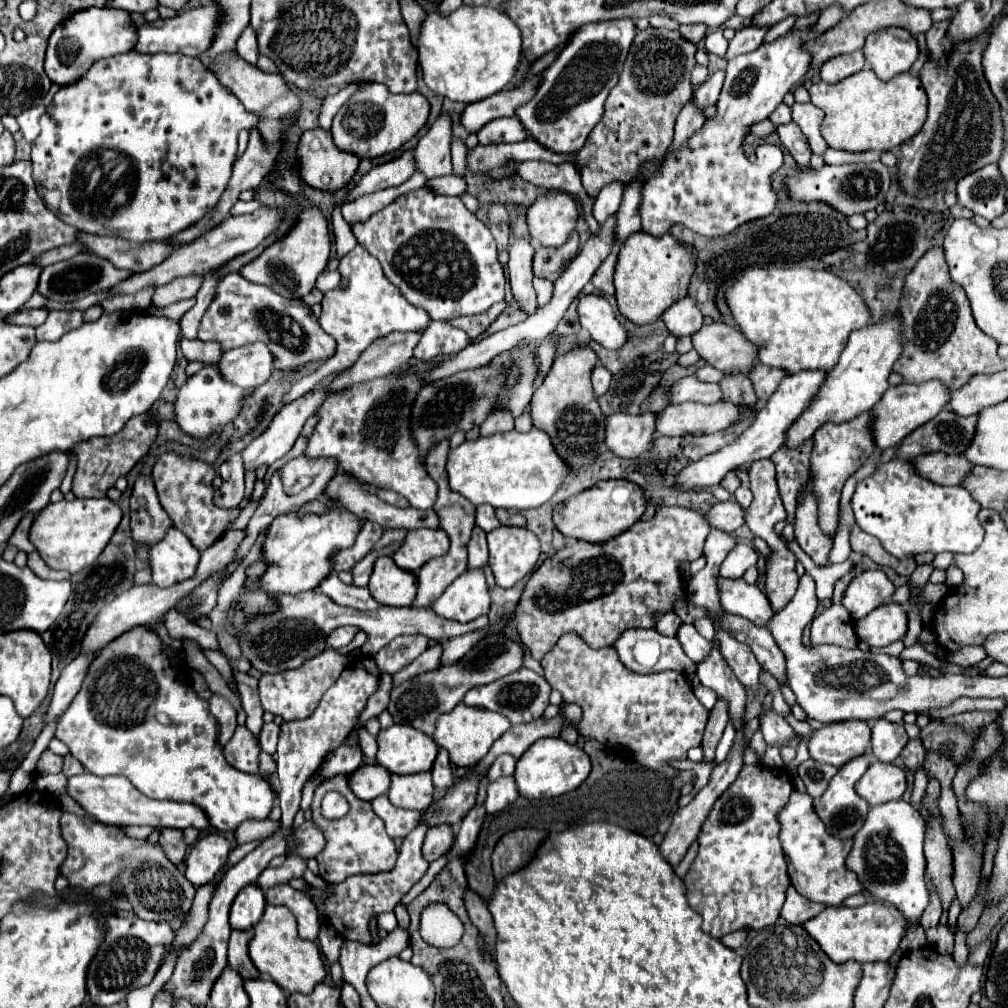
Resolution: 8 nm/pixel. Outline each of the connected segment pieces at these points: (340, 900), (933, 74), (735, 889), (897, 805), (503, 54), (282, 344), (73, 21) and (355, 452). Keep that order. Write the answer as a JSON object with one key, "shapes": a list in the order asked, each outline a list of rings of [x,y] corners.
{"shapes":[[[[419,825],[419,827],[415,827],[415,831],[411,831],[411,835],[407,835],[407,839],[403,839],[397,865],[387,873],[347,877],[345,883],[337,883],[337,885],[329,883],[325,891],[317,889],[313,885],[307,887],[307,893],[313,899],[313,903],[321,905],[325,919],[337,929],[337,933],[341,937],[359,941],[359,943],[367,943],[367,945],[371,943],[369,921],[385,911],[393,911],[395,905],[401,901],[401,897],[425,875],[425,871],[429,867],[427,859],[421,855],[421,845],[423,845],[427,829],[429,829],[427,825]]],[[[949,21],[933,23],[933,27],[925,33],[931,61],[925,63],[919,79],[929,97],[929,117],[923,129],[901,145],[901,161],[897,165],[903,191],[915,197],[953,189],[961,177],[989,163],[997,163],[1003,151],[1003,125],[999,115],[1001,109],[985,81],[981,67],[987,35],[979,35],[971,43],[959,45],[959,51],[955,51],[947,67],[941,69],[941,39],[945,37],[947,27]]],[[[761,763],[745,765],[733,785],[715,801],[699,833],[699,853],[685,875],[687,901],[693,911],[703,917],[703,931],[715,939],[739,929],[765,929],[771,927],[785,903],[785,891],[791,885],[787,875],[787,861],[779,843],[777,813],[787,805],[793,791],[793,779],[783,769],[767,769]]],[[[903,799],[889,801],[869,809],[865,825],[855,835],[855,845],[847,859],[847,867],[857,873],[867,891],[875,899],[893,903],[911,925],[919,923],[923,909],[929,905],[923,841],[925,823],[919,811]]],[[[461,5],[449,15],[427,13],[419,31],[417,51],[423,81],[431,91],[451,101],[475,103],[503,91],[513,79],[521,57],[521,33],[499,9]]],[[[227,273],[225,277],[221,277],[215,291],[215,299],[211,301],[201,319],[199,339],[219,343],[223,351],[261,341],[275,355],[273,367],[279,371],[325,361],[335,355],[337,345],[335,339],[331,339],[321,329],[317,317],[307,303],[303,303],[301,299],[285,299],[271,287],[251,283],[239,273]]],[[[113,7],[79,11],[61,25],[57,25],[55,31],[51,33],[45,55],[45,73],[53,83],[61,87],[71,85],[79,81],[95,61],[131,51],[135,47],[135,39],[137,39],[137,27],[127,11],[119,11]]],[[[407,373],[403,377],[379,377],[371,379],[371,383],[357,383],[355,387],[347,387],[343,391],[327,393],[323,405],[315,415],[319,417],[307,447],[303,451],[309,459],[333,457],[343,473],[355,477],[361,485],[375,489],[393,489],[403,495],[411,507],[415,509],[431,509],[437,499],[437,483],[427,475],[425,467],[419,465],[419,449],[411,435],[411,403],[415,403],[415,395],[425,385],[423,373]]]]}

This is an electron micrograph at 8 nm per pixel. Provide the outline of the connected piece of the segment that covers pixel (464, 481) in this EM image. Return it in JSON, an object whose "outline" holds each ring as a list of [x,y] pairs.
{"outline":[[[535,427],[527,433],[513,429],[503,435],[463,441],[459,447],[449,451],[445,469],[451,491],[461,493],[473,505],[487,503],[495,509],[501,507],[513,511],[535,509],[547,503],[569,475],[569,467],[555,453],[549,435]]]}

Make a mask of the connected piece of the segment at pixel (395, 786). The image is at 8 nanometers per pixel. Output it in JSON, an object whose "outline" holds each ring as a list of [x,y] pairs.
{"outline":[[[391,775],[391,789],[387,793],[395,807],[423,811],[433,803],[433,781],[427,775]]]}

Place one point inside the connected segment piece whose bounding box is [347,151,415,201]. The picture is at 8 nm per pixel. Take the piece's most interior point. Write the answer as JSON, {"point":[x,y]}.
{"point":[391,174]}

